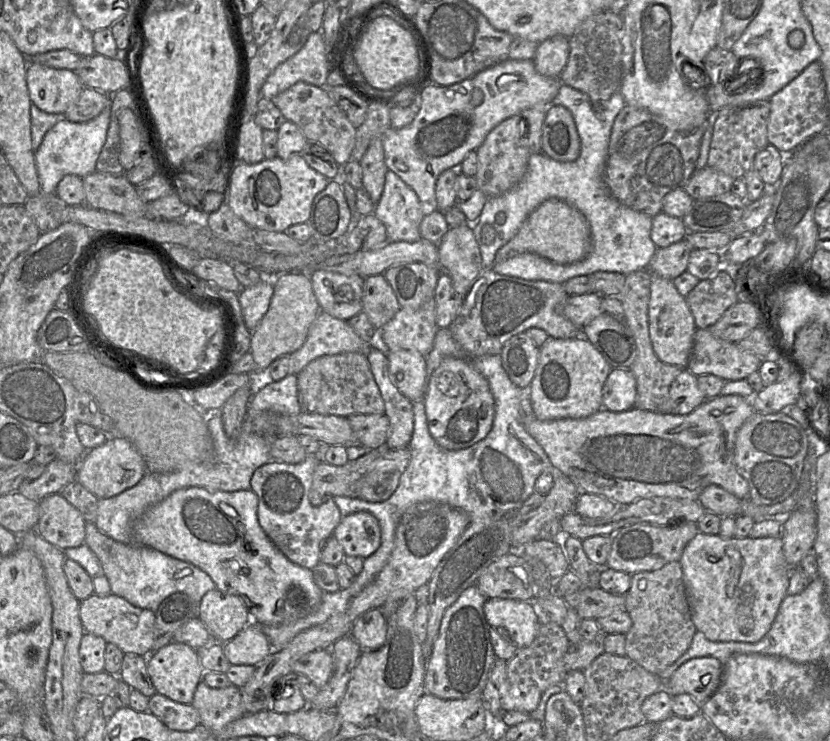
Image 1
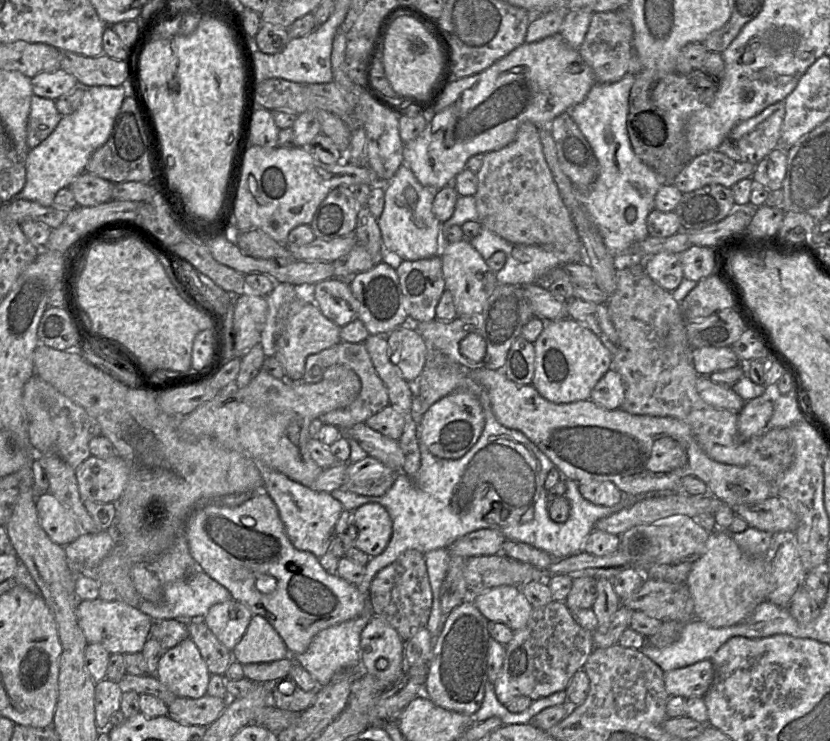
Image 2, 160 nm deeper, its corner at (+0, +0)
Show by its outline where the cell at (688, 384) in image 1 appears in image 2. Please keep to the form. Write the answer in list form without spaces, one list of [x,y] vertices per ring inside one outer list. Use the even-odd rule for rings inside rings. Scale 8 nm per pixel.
[[[699,375],[696,389],[706,403],[720,409],[739,413],[746,404],[732,388],[722,387],[712,382],[708,376]]]

